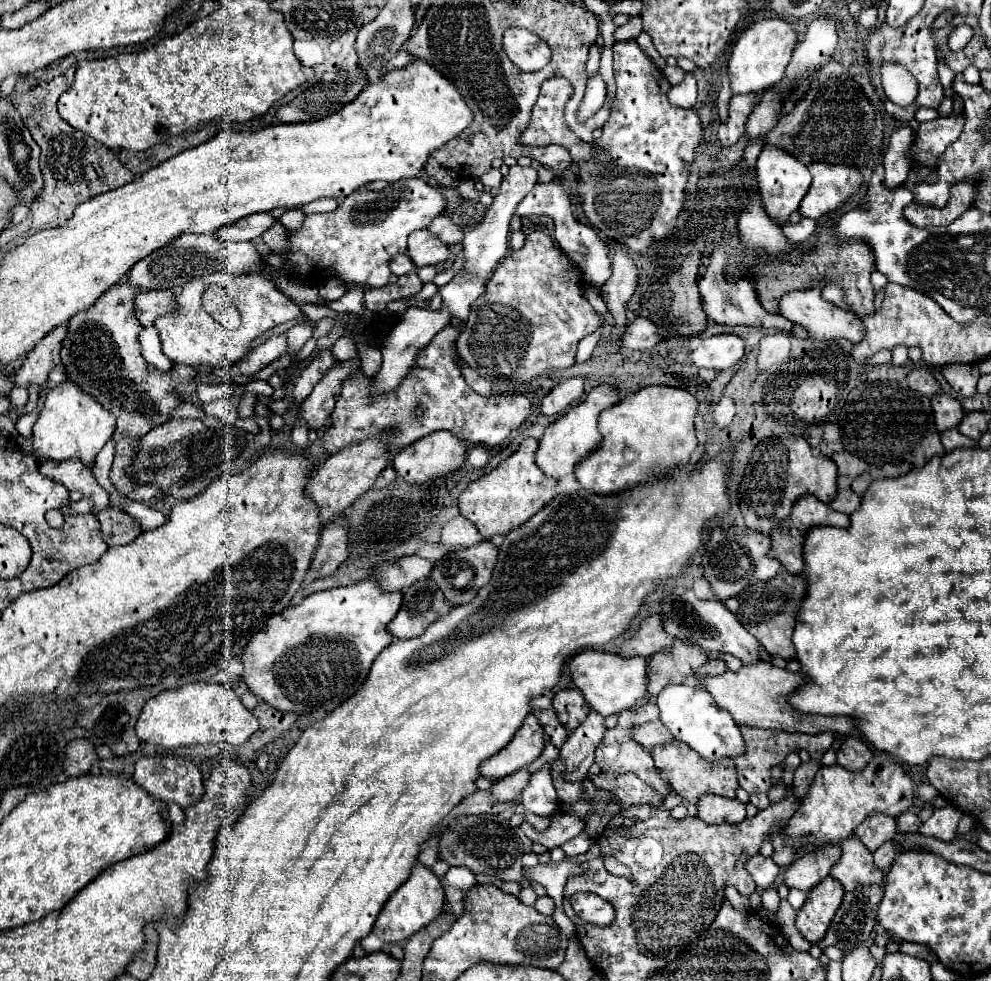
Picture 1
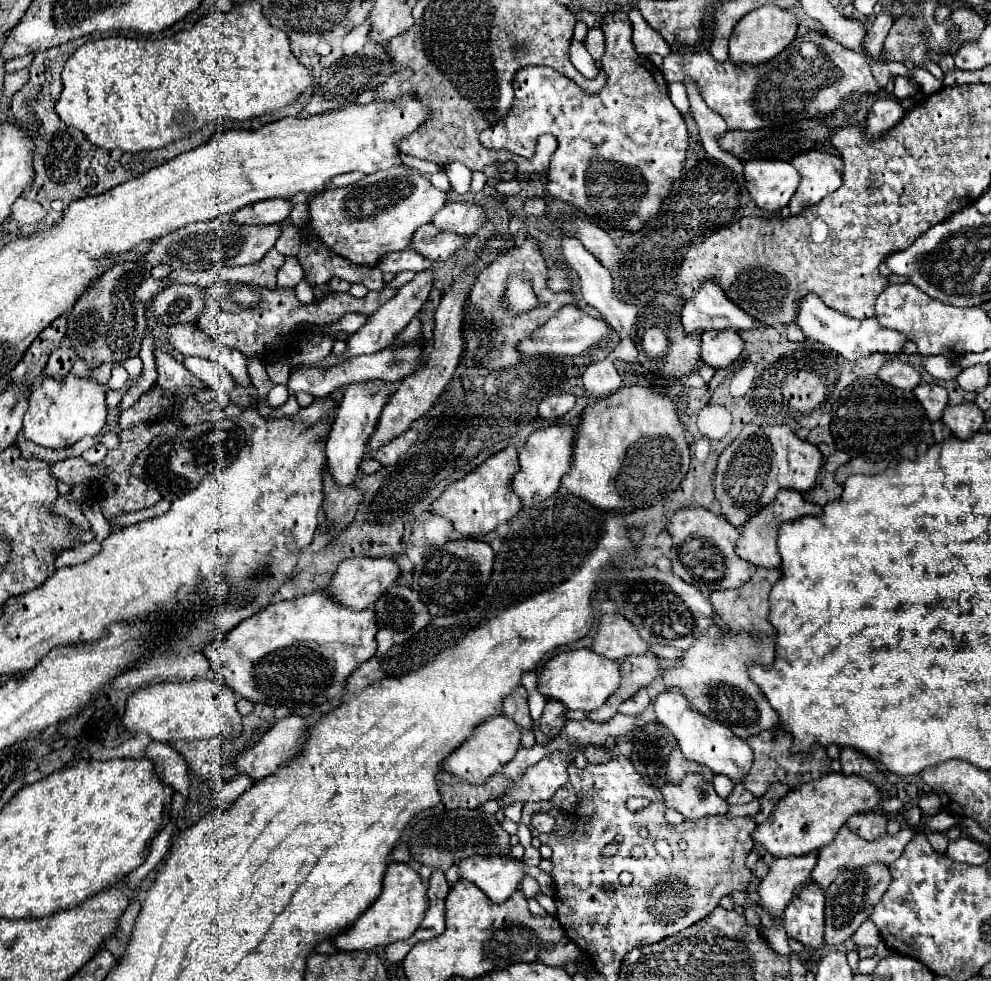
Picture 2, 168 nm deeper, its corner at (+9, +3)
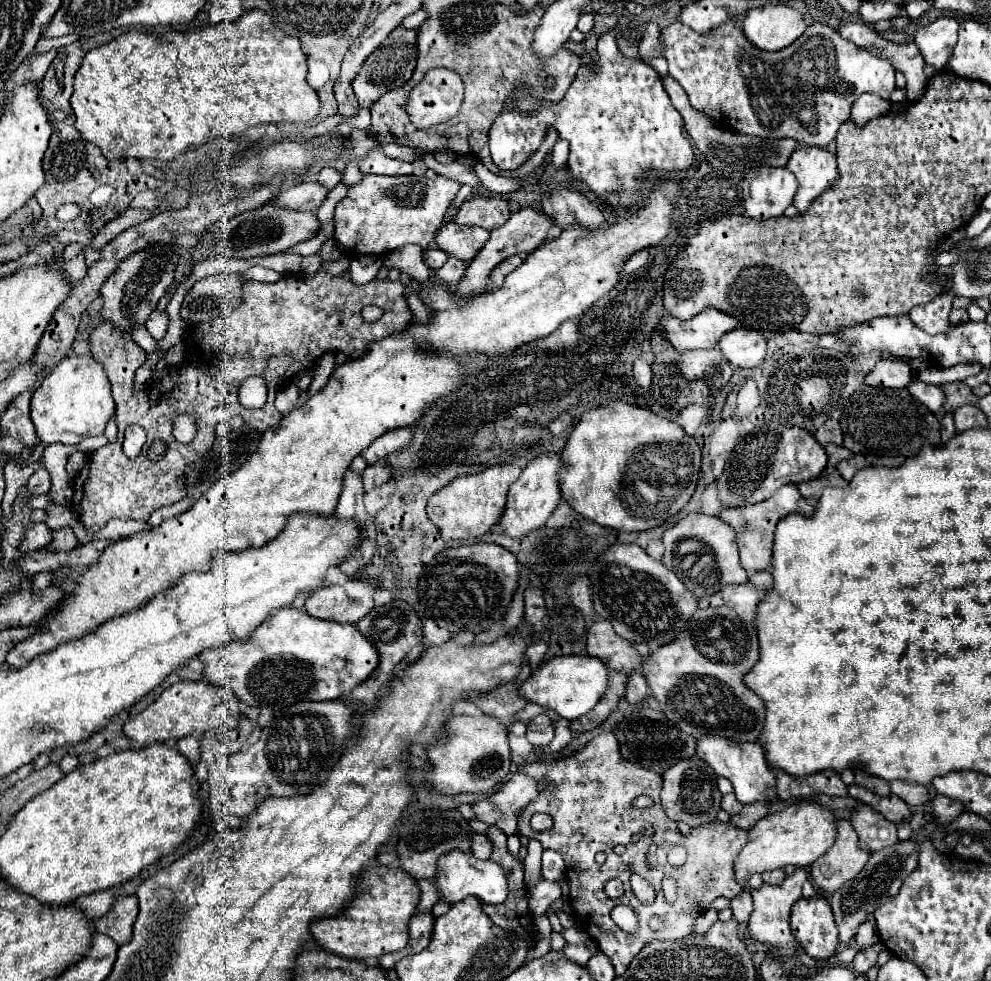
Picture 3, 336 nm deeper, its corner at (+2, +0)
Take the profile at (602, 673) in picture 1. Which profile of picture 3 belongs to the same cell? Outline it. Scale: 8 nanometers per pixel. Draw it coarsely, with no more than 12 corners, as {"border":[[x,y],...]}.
{"border":[[563,655],[519,685],[573,721],[607,689],[597,657]]}

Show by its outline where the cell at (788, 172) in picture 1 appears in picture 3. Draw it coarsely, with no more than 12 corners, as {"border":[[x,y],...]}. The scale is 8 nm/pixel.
{"border":[[785,167],[741,183],[745,215],[781,217],[797,191]]}

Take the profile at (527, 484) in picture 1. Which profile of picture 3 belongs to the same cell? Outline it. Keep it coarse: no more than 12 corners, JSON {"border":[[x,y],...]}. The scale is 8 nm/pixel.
{"border":[[517,465],[461,475],[427,503],[443,541],[493,531]]}

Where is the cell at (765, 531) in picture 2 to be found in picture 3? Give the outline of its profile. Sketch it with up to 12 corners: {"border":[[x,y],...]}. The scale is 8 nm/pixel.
{"border":[[797,485],[749,507],[723,507],[747,573],[771,565],[773,533],[789,513],[813,515]]}

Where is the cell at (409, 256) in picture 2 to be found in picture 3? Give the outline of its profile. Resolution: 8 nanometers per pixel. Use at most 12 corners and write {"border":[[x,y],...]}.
{"border":[[427,249],[423,259],[433,271],[447,261],[445,251]]}

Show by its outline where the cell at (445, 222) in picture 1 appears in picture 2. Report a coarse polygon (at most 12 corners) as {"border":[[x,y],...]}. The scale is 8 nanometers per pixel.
{"border":[[448,202],[436,228],[476,234],[486,214],[470,202]]}

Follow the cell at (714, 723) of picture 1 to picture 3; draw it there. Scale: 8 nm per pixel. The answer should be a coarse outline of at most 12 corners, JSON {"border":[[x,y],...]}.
{"border":[[701,737],[697,755],[747,805],[777,801],[759,743]]}

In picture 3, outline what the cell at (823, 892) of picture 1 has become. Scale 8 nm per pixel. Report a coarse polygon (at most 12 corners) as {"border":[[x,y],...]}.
{"border":[[801,897],[791,931],[813,959],[829,959],[837,925],[825,897]]}

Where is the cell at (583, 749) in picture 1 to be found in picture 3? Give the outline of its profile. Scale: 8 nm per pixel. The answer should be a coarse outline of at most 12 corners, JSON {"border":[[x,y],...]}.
{"border":[[515,773],[497,793],[473,803],[479,821],[517,835],[517,811],[539,783]]}

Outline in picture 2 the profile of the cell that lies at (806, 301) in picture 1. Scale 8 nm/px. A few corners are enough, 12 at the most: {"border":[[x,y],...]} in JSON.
{"border":[[816,294],[798,302],[810,342],[846,360],[896,354],[906,336],[828,308]]}

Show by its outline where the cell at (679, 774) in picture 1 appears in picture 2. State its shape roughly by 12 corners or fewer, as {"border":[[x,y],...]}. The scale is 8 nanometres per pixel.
{"border":[[674,746],[666,760],[668,782],[684,780],[690,772],[706,776],[712,782],[716,774],[686,760]]}

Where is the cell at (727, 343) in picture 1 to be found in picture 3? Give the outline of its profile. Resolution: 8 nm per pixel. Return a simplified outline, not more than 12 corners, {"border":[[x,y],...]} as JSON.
{"border":[[739,327],[721,337],[719,349],[735,367],[765,359],[761,331]]}

